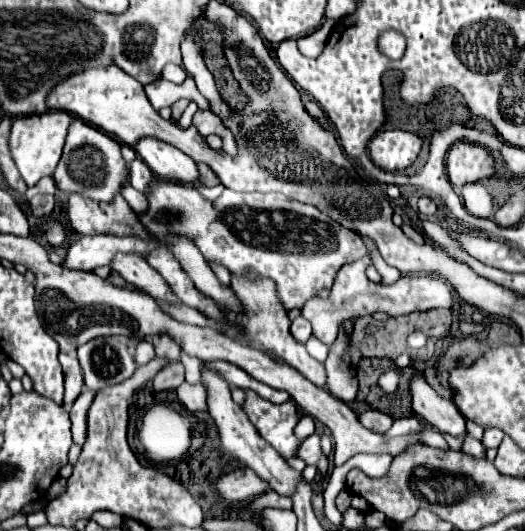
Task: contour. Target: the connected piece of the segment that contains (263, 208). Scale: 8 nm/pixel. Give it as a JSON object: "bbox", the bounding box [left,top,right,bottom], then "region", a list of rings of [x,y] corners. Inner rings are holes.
{"bbox":[139,178,367,310],"region":[[[157,178],[155,188],[147,196],[147,200],[149,200],[149,210],[141,214],[139,220],[151,234],[159,238],[167,236],[169,232],[185,234],[199,246],[207,262],[219,262],[229,272],[235,274],[267,276],[275,280],[279,298],[287,310],[295,306],[303,308],[303,304],[313,296],[317,296],[321,290],[329,290],[335,282],[339,268],[345,266],[347,262],[355,262],[363,258],[367,252],[365,242],[357,232],[339,226],[335,220],[319,212],[315,206],[289,200],[283,194],[259,194],[259,192],[243,194],[225,188],[215,202],[209,202],[189,184],[175,184]]]}

